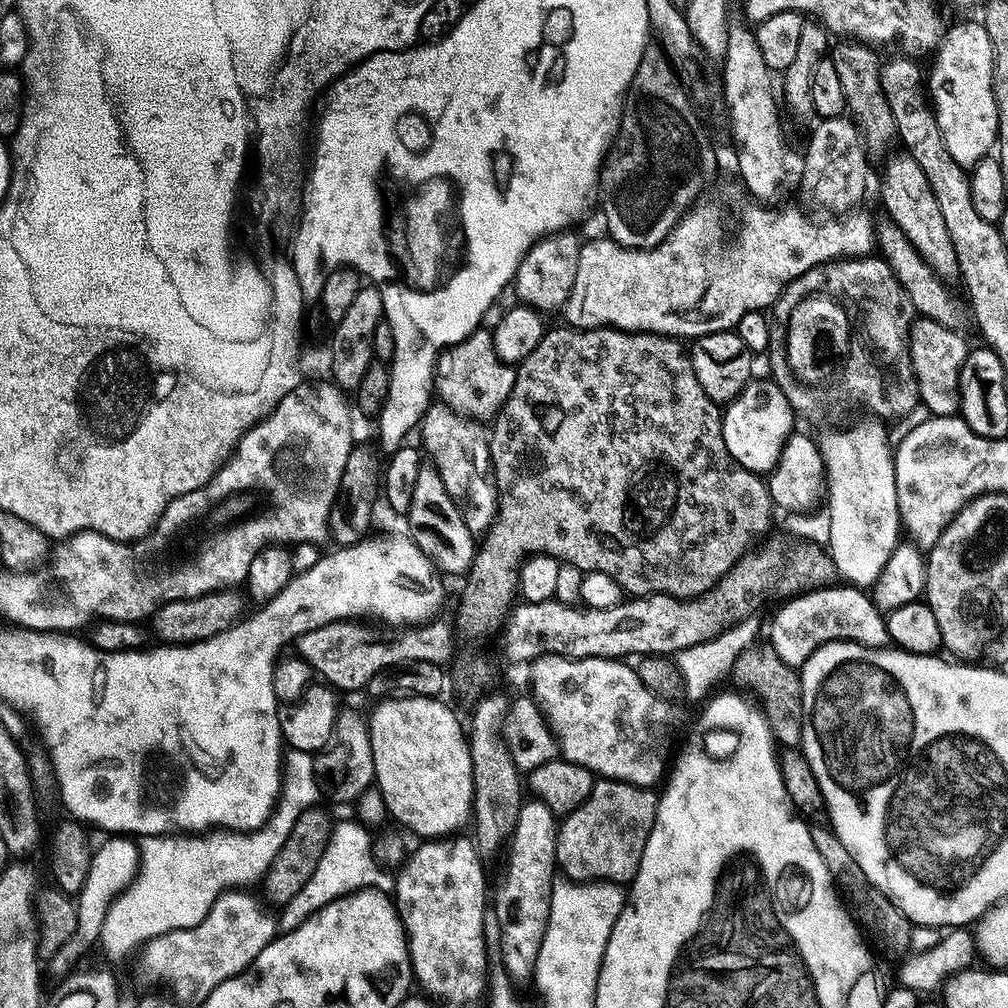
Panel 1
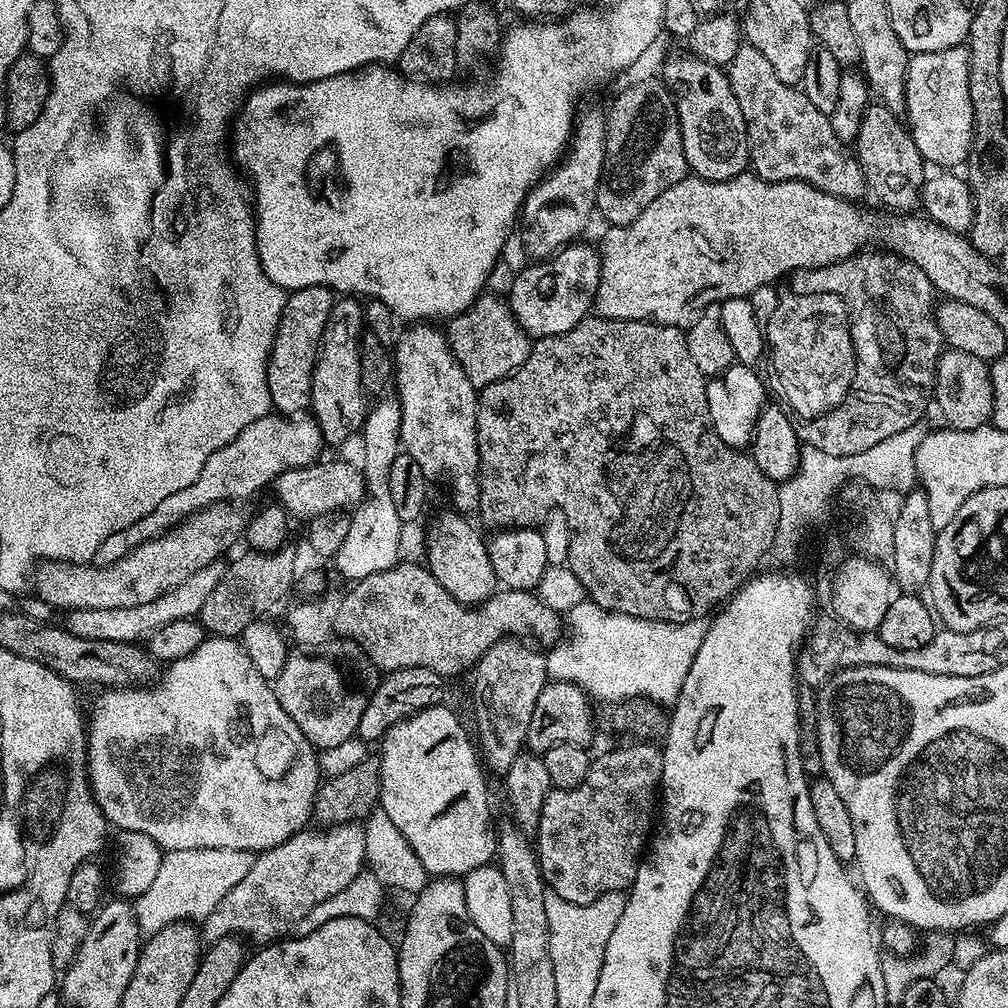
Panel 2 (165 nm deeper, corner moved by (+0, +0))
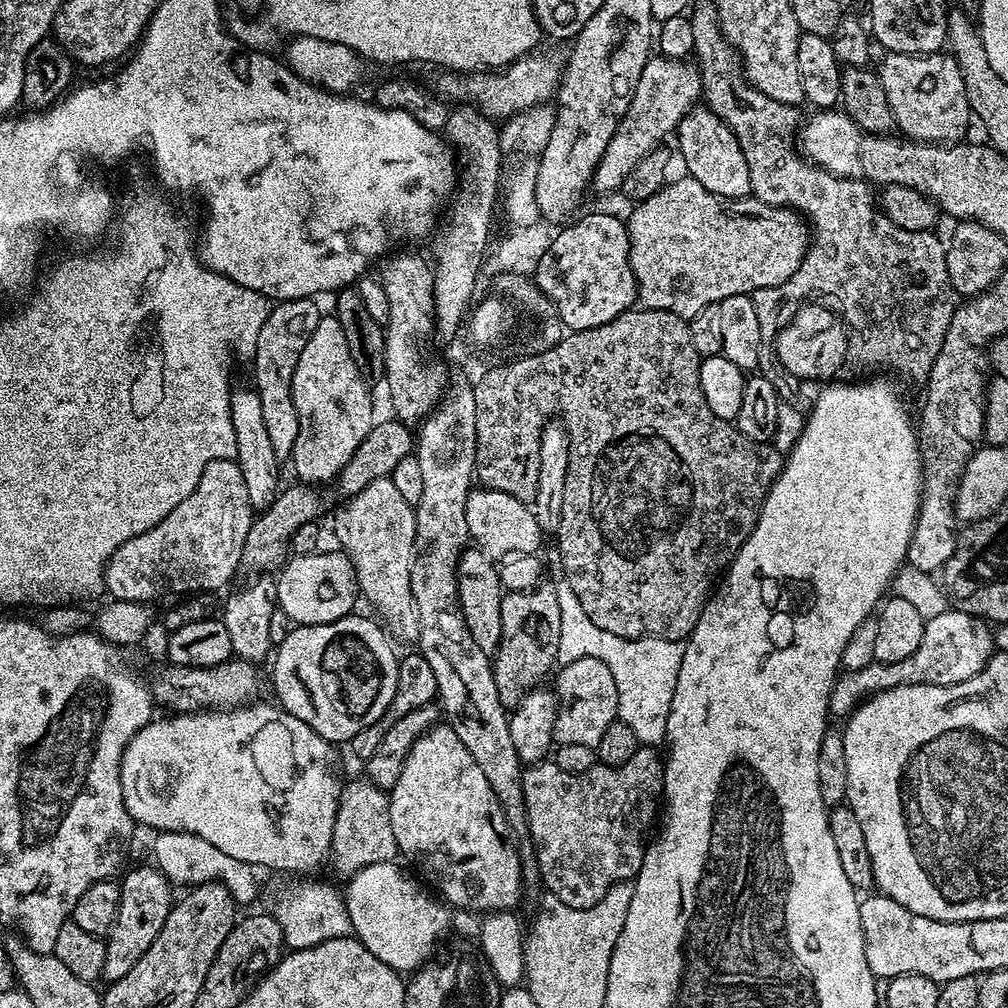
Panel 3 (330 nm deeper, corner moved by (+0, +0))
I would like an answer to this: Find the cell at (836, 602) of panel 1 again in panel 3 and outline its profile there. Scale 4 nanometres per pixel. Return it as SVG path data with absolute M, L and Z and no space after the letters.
M955 610L925 620L922 642L918 642L918 650L914 650L910 658L902 658L902 662L889 664L873 662L862 670L837 675L832 692L828 695L829 713L833 717L847 718L852 715L856 705L873 692L890 690L903 684L950 686L974 678L988 665L988 660L994 655L992 632L988 628L991 627L985 621Z

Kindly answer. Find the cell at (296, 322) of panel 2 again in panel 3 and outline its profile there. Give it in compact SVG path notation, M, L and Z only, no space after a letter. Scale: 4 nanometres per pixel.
M315 299L282 300L269 311L262 331L258 333L258 342L254 353L256 360L256 381L254 387L262 402L262 418L266 422L266 430L273 437L295 437L300 423L296 417L296 407L292 401L292 375L298 366L298 358L310 342L310 334L314 334L314 326L318 326L322 309L316 305Z

